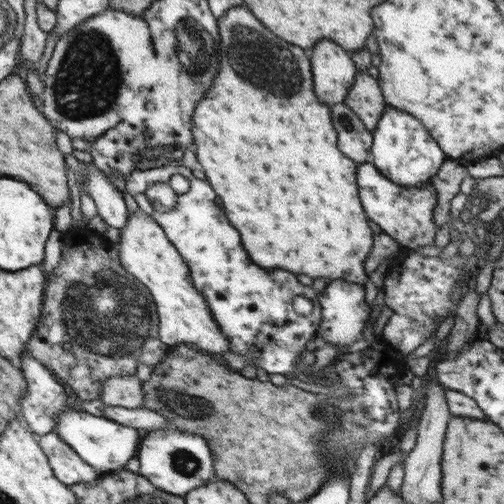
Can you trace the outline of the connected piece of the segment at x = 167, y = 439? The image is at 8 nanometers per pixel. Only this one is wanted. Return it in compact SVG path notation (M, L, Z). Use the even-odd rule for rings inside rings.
M171 426L164 430L143 433L143 436L137 456L140 462L140 475L147 478L152 485L156 485L156 488L160 488L162 492L184 498L190 490L206 486L208 482L217 479L214 459L204 438Z

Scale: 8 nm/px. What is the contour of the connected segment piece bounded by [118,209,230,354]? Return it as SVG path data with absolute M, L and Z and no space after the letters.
M139 209L129 214L120 231L119 259L123 267L152 293L156 308L159 308L162 341L170 347L180 343L190 344L208 354L228 351L227 336L223 335L222 328L215 321L207 300L194 288L188 265L156 220Z

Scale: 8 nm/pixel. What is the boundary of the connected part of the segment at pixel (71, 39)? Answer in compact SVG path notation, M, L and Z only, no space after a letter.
M110 9L91 16L56 41L45 72L43 111L52 126L70 138L92 142L122 122L114 104L124 98L120 96L122 92L136 92L136 110L146 106L152 86L150 64L154 58L151 27L143 18Z

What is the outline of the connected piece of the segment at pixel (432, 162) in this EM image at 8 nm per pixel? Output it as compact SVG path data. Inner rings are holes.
M387 106L372 133L371 163L388 180L401 187L408 189L431 183L442 163L448 160L448 156L420 120L399 108Z

